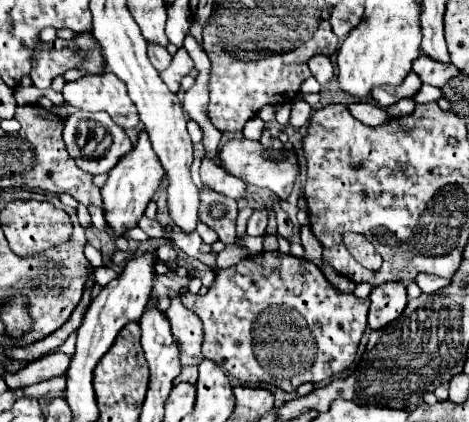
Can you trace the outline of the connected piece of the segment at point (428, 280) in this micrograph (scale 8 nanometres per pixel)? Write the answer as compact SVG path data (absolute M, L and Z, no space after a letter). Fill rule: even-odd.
M420 273L416 277L416 283L418 287L422 289L422 293L436 293L438 289L446 287L450 279L442 279L442 277L436 277L436 275L428 275L428 273Z

